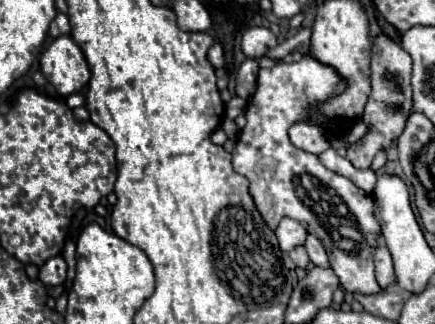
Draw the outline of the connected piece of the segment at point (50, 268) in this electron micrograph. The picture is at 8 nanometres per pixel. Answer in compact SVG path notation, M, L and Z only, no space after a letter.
M54 256L50 258L42 268L40 268L40 282L46 286L58 286L66 280L66 260L62 256Z

